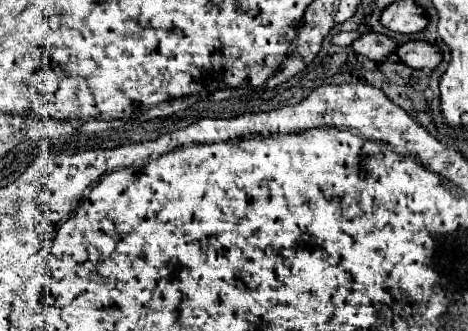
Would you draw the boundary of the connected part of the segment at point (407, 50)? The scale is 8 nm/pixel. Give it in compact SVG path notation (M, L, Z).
M410 41L398 47L398 57L412 69L436 69L442 61L442 49L428 41Z

